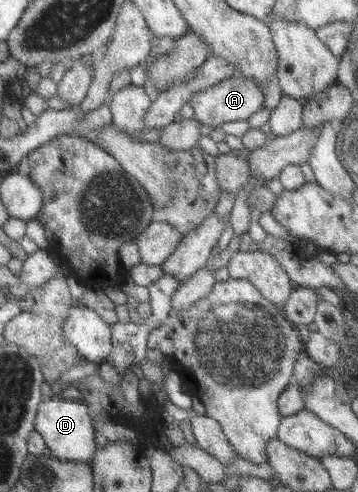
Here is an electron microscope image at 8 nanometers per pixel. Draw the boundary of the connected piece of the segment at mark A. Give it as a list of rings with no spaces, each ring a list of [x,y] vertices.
[[[232,76],[212,88],[197,91],[189,103],[194,109],[193,118],[203,126],[214,129],[229,121],[245,121],[251,119],[252,115],[259,115],[259,111],[265,107],[265,91],[254,79],[237,79]]]

